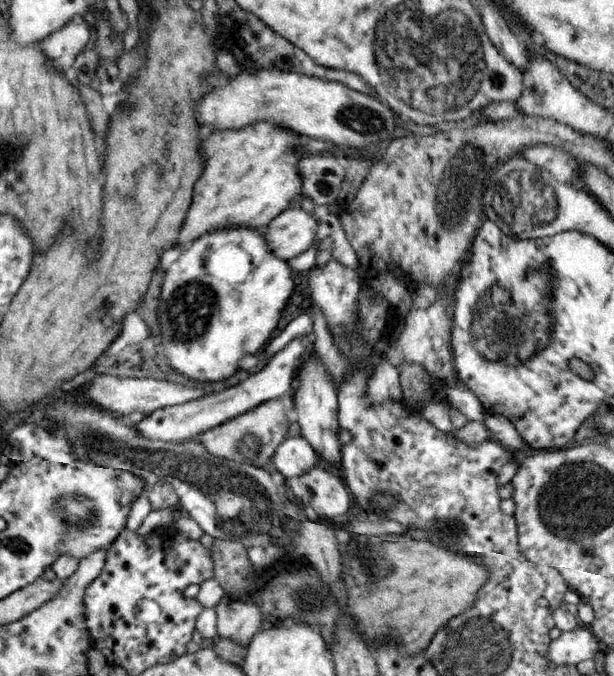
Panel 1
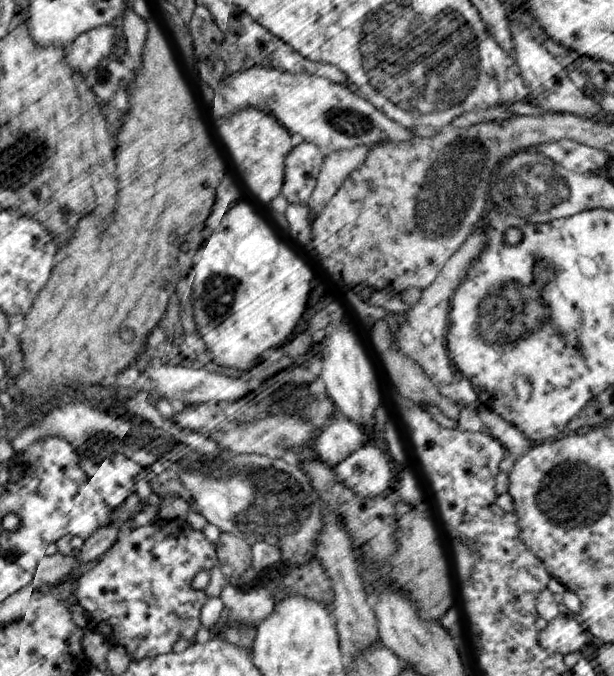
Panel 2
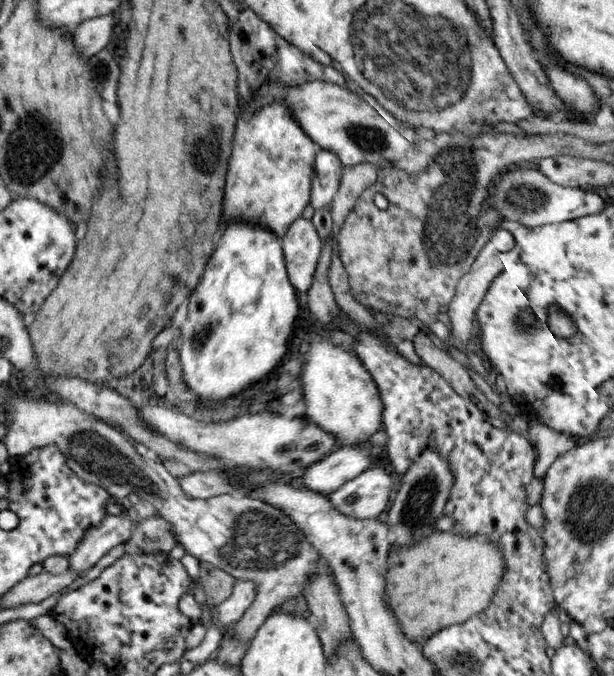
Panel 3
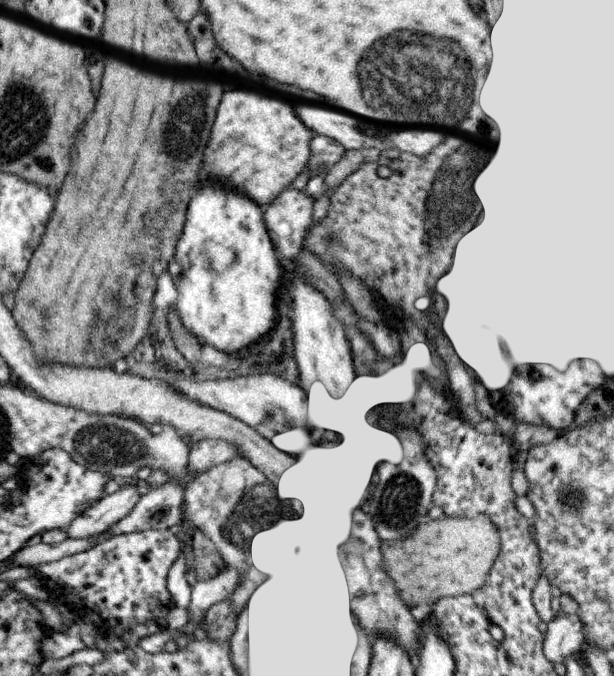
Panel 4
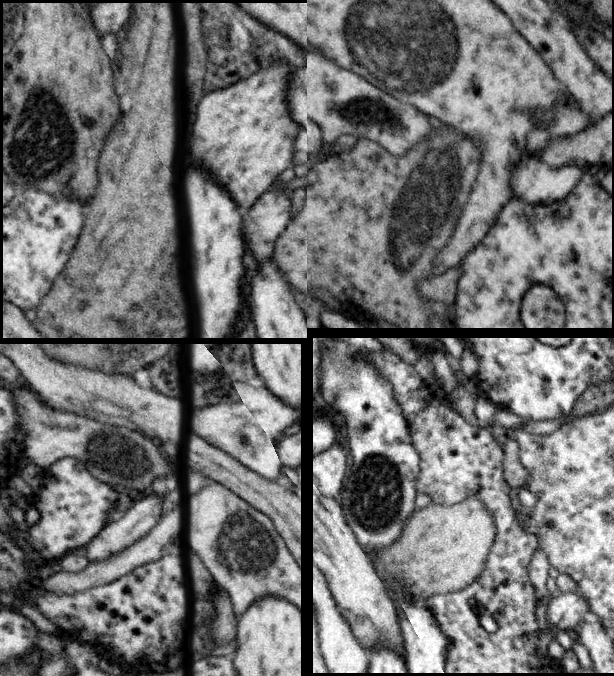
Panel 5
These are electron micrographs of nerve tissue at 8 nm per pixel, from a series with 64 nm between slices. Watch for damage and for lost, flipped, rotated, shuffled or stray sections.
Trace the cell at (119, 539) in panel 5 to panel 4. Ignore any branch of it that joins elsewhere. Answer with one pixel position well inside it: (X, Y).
(109, 511)

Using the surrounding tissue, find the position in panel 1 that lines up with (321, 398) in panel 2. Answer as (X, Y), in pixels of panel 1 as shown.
(283, 408)

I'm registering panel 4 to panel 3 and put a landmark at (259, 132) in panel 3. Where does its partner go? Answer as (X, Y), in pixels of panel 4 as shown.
(243, 117)

